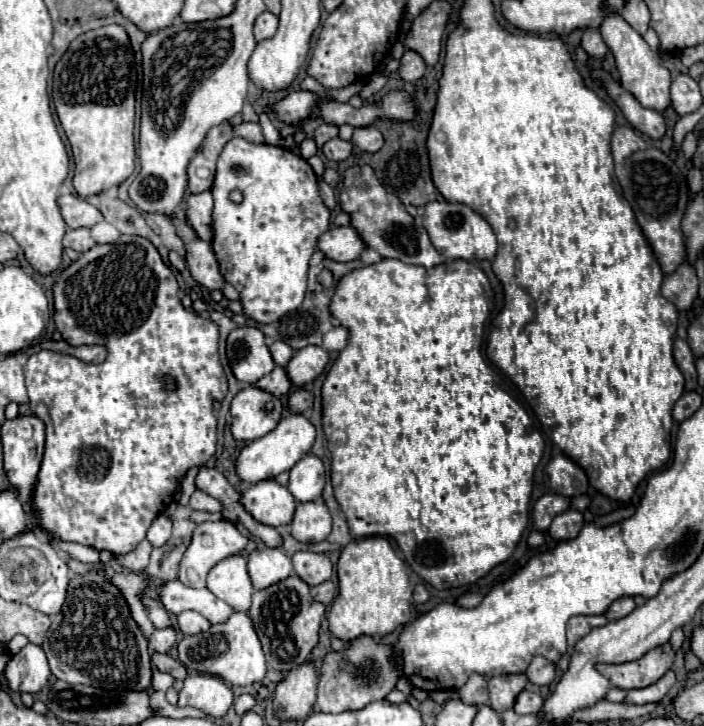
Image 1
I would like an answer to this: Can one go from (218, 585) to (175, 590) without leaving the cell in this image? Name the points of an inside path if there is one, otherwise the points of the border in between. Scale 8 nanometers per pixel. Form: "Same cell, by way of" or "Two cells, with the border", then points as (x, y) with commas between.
Two cells, with the border (206, 588), (215, 597), (230, 605), (234, 612)

